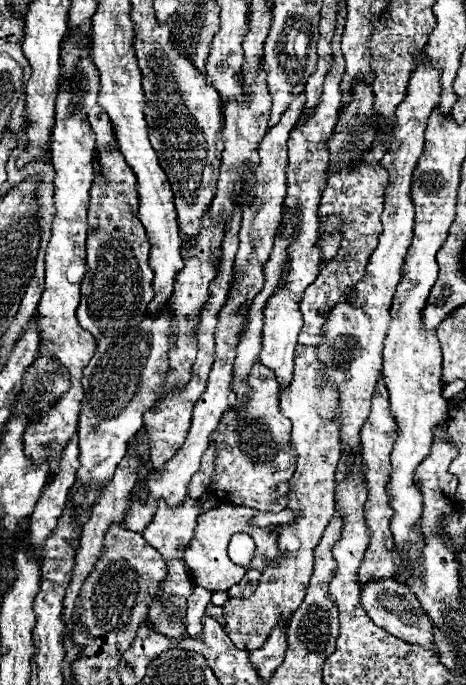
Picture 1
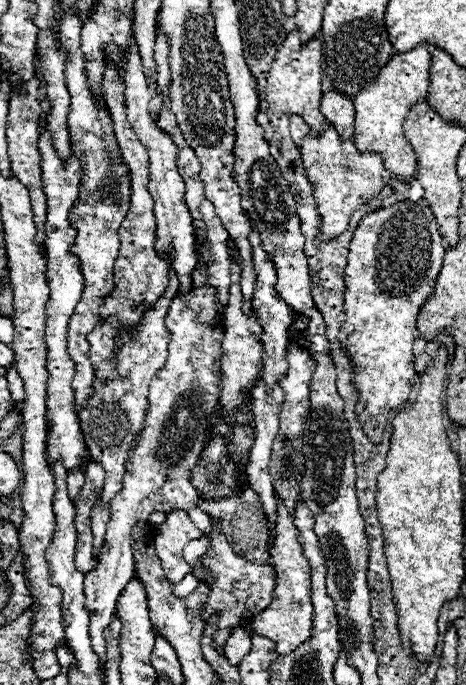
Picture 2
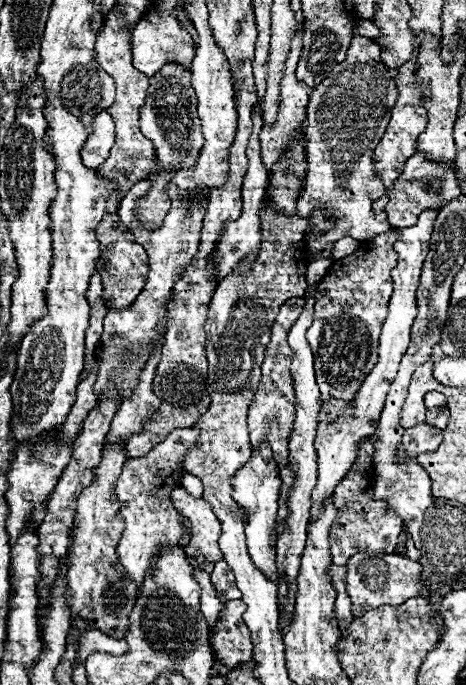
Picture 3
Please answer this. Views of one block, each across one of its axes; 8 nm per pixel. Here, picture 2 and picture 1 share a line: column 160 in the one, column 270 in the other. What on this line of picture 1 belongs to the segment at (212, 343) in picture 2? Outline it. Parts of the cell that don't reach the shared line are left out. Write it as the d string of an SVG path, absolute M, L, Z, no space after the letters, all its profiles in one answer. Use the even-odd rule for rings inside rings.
M254 362L246 382L250 386L250 390L246 394L246 398L248 398L246 406L238 408L236 404L232 404L222 414L220 424L216 426L214 434L210 436L210 444L216 444L218 448L226 448L226 450L216 450L212 490L218 496L218 500L226 502L226 504L242 504L242 506L250 506L250 508L264 510L264 512L280 512L288 506L290 478L296 470L296 452L290 444L292 422L282 414L282 410L278 406L278 388L280 388L280 384L276 382L276 376L270 368L262 366L260 362Z

